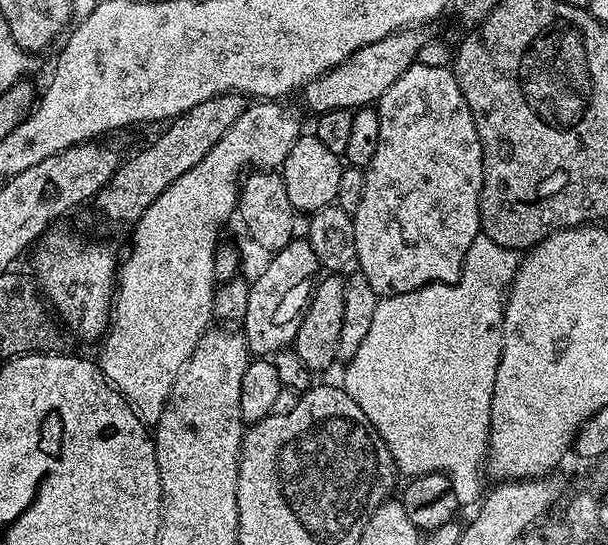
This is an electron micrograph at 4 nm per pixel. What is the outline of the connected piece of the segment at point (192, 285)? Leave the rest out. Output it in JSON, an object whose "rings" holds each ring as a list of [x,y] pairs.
{"rings":[[[259,100],[248,105],[247,110],[241,112],[241,116],[213,145],[205,158],[179,179],[173,180],[133,223],[135,239],[131,242],[131,255],[124,262],[122,259],[117,270],[117,289],[113,295],[109,329],[102,339],[103,351],[97,355],[97,361],[107,381],[123,395],[142,422],[154,424],[161,420],[161,412],[165,412],[165,404],[177,376],[190,360],[203,335],[208,333],[210,326],[207,325],[213,322],[212,310],[217,287],[214,252],[221,238],[219,229],[223,221],[236,213],[241,175],[248,168],[271,172],[282,167],[293,144],[297,144],[303,133],[298,116],[286,110],[278,101]]]}

